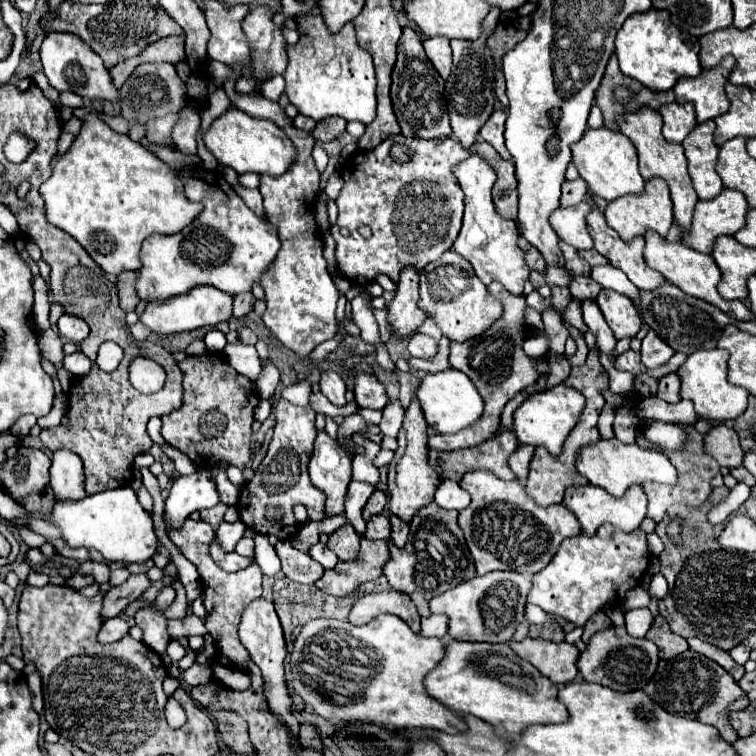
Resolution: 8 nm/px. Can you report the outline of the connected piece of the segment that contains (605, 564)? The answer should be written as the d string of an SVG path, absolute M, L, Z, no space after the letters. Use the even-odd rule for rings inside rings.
M604 525L594 537L576 535L560 543L554 559L532 577L532 589L528 593L528 603L542 607L548 613L560 615L574 627L584 627L584 623L606 605L620 605L626 593L640 583L650 563L650 551L646 543L646 533L636 529L632 533L622 533L612 525Z

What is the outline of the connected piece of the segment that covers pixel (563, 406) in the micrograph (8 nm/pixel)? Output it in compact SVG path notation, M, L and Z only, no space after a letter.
M556 385L544 393L534 393L514 411L514 433L518 443L528 443L532 447L546 447L550 455L558 457L562 453L562 443L578 423L584 409L584 395L572 387Z

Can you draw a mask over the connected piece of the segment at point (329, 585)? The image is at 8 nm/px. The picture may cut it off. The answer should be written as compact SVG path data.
M362 537L360 543L362 547L356 561L338 561L334 569L324 571L324 575L316 581L322 591L336 597L344 597L352 593L360 583L372 581L382 575L382 567L390 559L388 541L370 541Z

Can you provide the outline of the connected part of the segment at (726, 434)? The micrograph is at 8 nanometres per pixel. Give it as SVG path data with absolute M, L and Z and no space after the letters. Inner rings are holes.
M716 425L704 435L704 449L722 465L722 467L740 467L744 459L744 451L738 443L738 435L734 429L726 425Z

